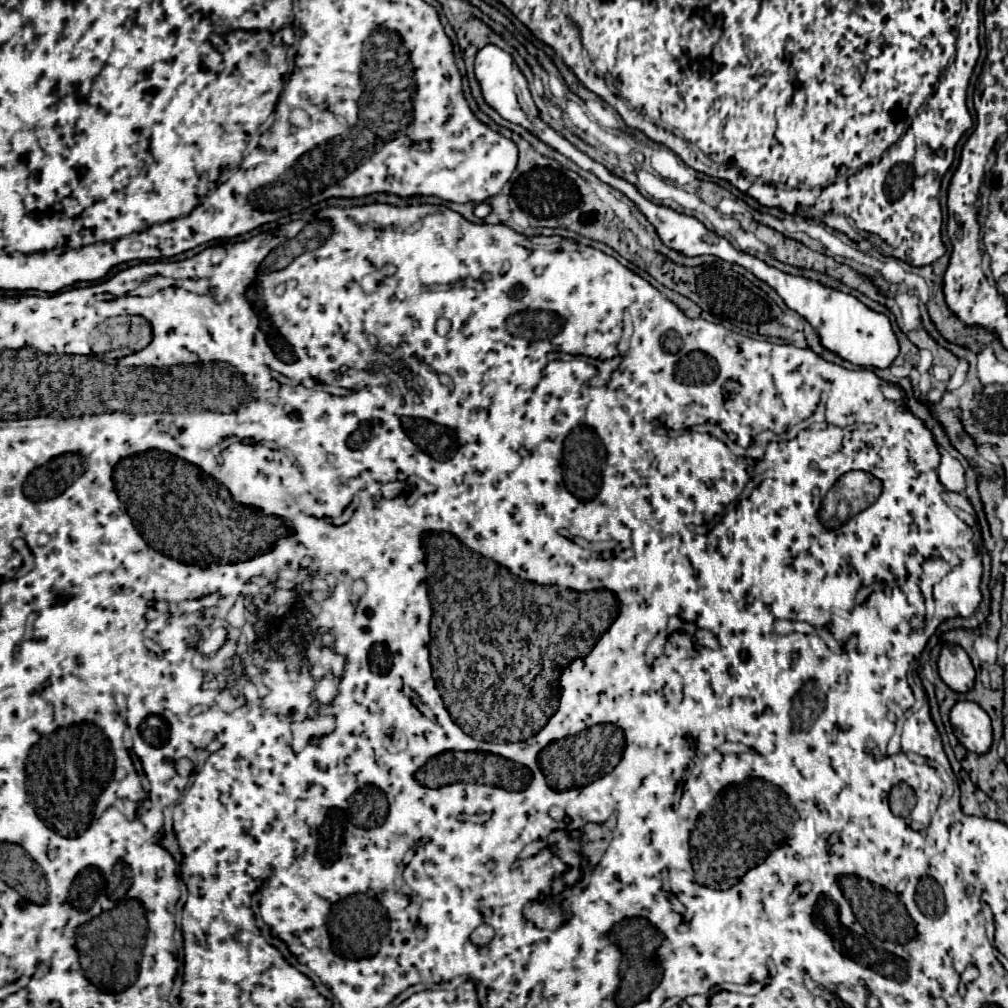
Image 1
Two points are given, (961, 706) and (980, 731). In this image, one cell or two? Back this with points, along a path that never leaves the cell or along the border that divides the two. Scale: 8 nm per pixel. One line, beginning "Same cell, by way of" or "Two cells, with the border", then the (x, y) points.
Same cell, by way of (977, 726)

